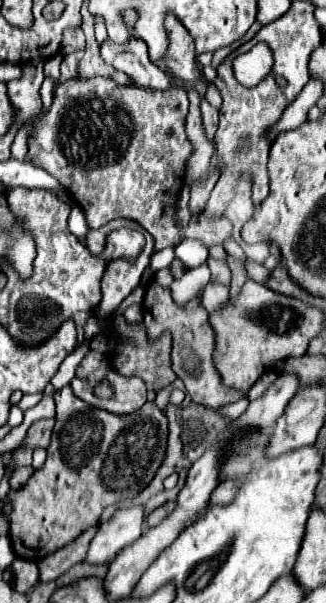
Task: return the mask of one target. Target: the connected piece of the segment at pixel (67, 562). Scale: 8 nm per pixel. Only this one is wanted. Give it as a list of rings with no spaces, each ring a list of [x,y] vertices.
[[[99,523],[93,525],[91,529],[87,529],[85,533],[81,533],[77,539],[73,539],[69,545],[61,547],[59,551],[47,555],[45,559],[39,561],[39,569],[41,569],[41,583],[53,581],[57,577],[61,577],[65,571],[69,571],[73,565],[81,563],[81,559],[85,559],[87,549],[91,539],[95,537],[99,529]]]

